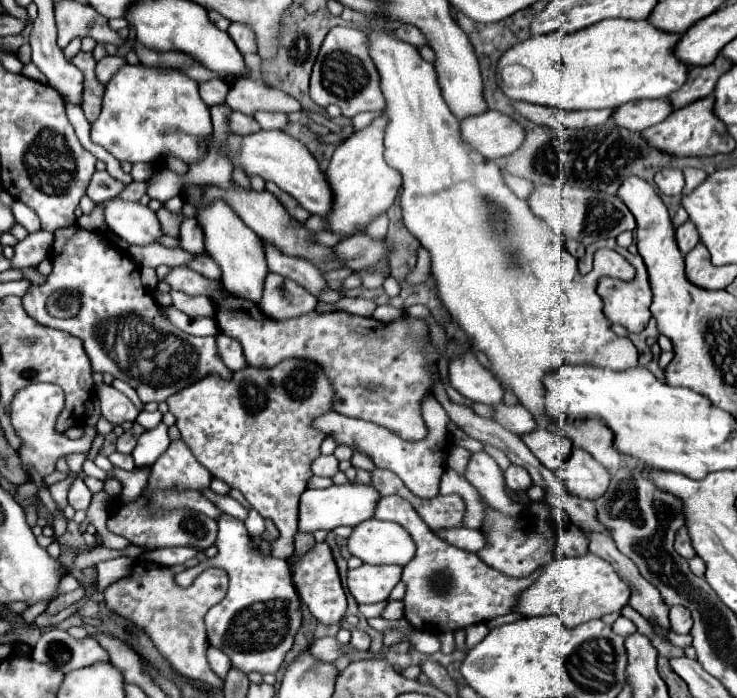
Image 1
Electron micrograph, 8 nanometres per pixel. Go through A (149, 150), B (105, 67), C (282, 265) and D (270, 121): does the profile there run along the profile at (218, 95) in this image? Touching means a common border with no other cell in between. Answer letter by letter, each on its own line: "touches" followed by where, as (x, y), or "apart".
A: touches (201, 97)
B: apart
C: apart
D: apart

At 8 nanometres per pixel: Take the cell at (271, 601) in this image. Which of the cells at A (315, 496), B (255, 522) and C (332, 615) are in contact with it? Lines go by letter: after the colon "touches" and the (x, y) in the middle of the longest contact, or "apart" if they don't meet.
A: apart
B: touches (247, 530)
C: touches (292, 582)

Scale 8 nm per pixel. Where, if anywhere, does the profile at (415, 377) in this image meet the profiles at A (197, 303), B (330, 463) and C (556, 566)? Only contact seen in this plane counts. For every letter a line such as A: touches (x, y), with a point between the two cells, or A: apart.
A: touches (197, 296)
B: apart
C: apart

